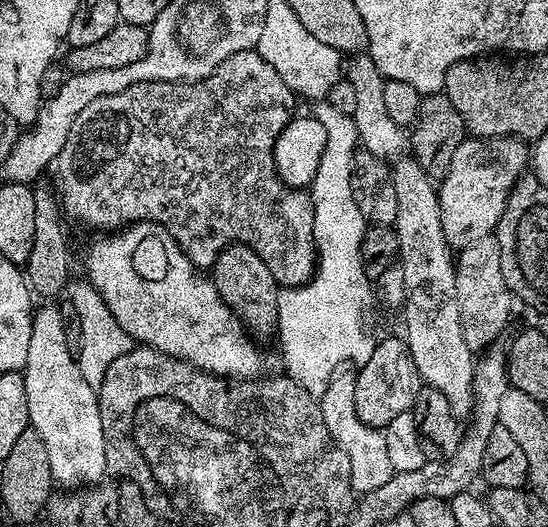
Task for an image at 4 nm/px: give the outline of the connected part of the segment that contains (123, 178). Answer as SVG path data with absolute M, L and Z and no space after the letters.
M239 51L222 65L210 77L195 83L169 83L168 81L150 81L138 83L128 89L122 89L120 93L110 93L104 97L98 97L96 101L90 101L74 125L70 125L70 137L66 137L66 145L62 145L62 153L56 158L54 172L60 182L58 186L58 199L62 204L65 216L77 219L88 227L97 227L100 233L108 233L113 229L124 229L133 223L157 223L165 227L172 234L174 241L186 253L186 257L198 269L211 269L216 263L217 257L229 243L245 243L270 269L272 276L276 278L281 288L301 287L307 283L316 272L316 242L314 241L314 213L312 212L312 196L307 190L288 187L280 180L280 174L276 172L274 161L274 145L276 139L282 133L282 129L294 118L292 106L298 102L297 96L288 88L286 81L278 77L278 72L270 61L260 56L259 51Z

